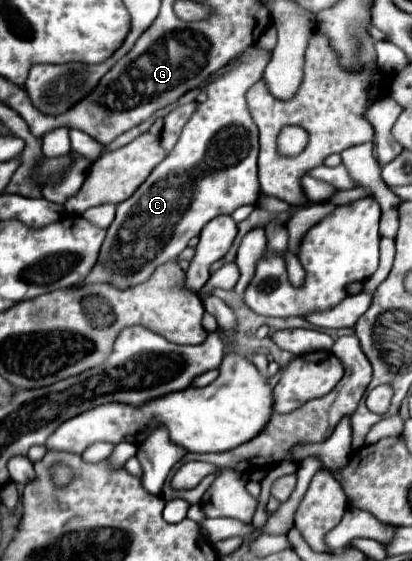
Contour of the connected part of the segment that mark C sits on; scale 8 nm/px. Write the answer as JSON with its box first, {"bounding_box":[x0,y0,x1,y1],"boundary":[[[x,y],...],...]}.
{"bounding_box":[82,44,270,290],"boundary":[[[252,44],[248,50],[244,50],[244,54],[238,54],[232,60],[232,64],[240,62],[240,66],[228,68],[222,76],[218,76],[206,86],[208,100],[200,104],[198,110],[192,114],[174,150],[152,170],[148,180],[136,190],[136,194],[128,198],[128,202],[116,206],[116,218],[106,230],[106,240],[100,248],[100,258],[96,260],[96,266],[90,270],[88,278],[82,284],[104,282],[120,290],[132,288],[148,280],[160,264],[176,260],[178,254],[188,246],[190,238],[200,234],[206,222],[222,214],[232,214],[236,208],[244,204],[256,202],[256,198],[260,196],[257,166],[259,133],[246,112],[244,94],[252,86],[252,82],[258,82],[262,78],[268,58],[270,54],[256,54],[256,44]]]}

